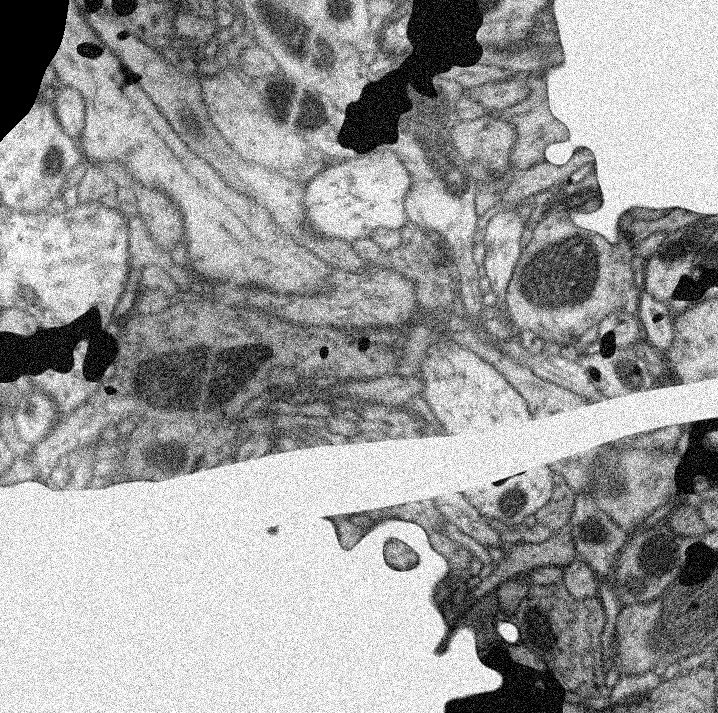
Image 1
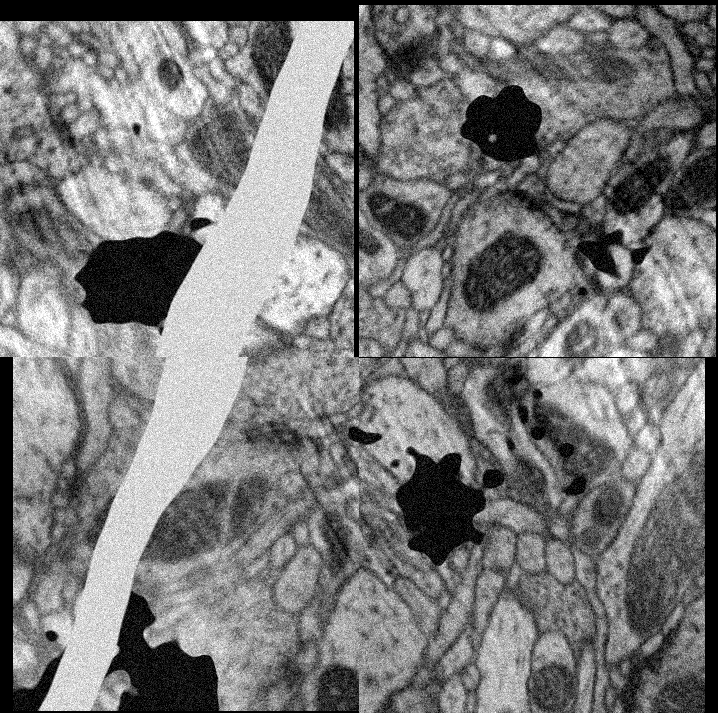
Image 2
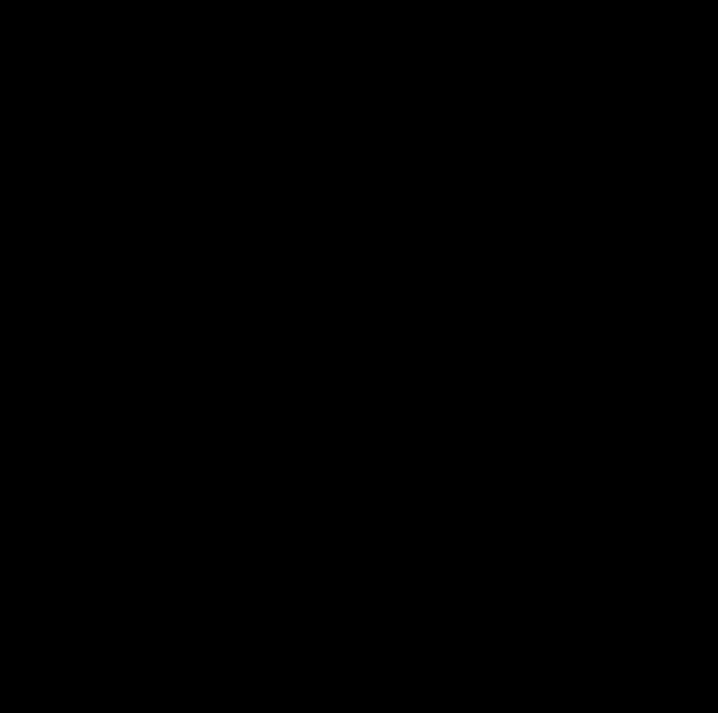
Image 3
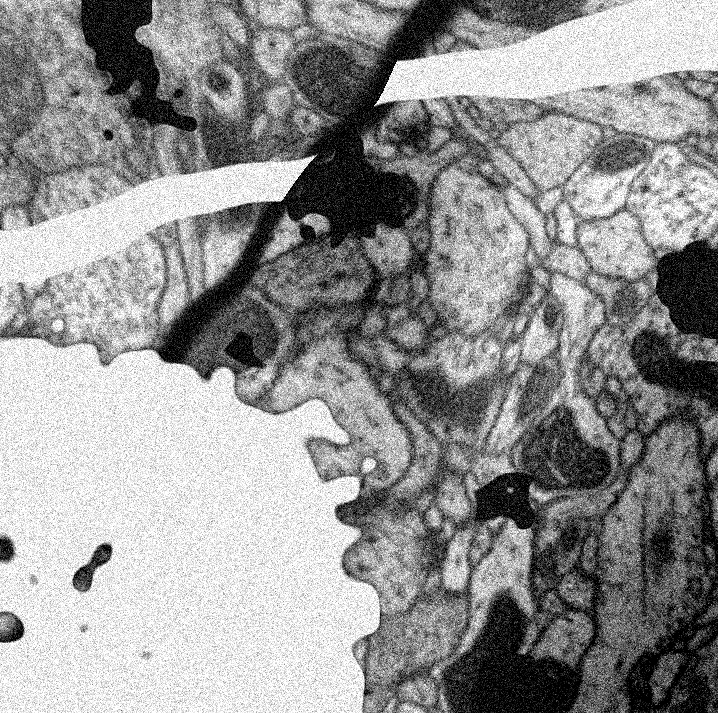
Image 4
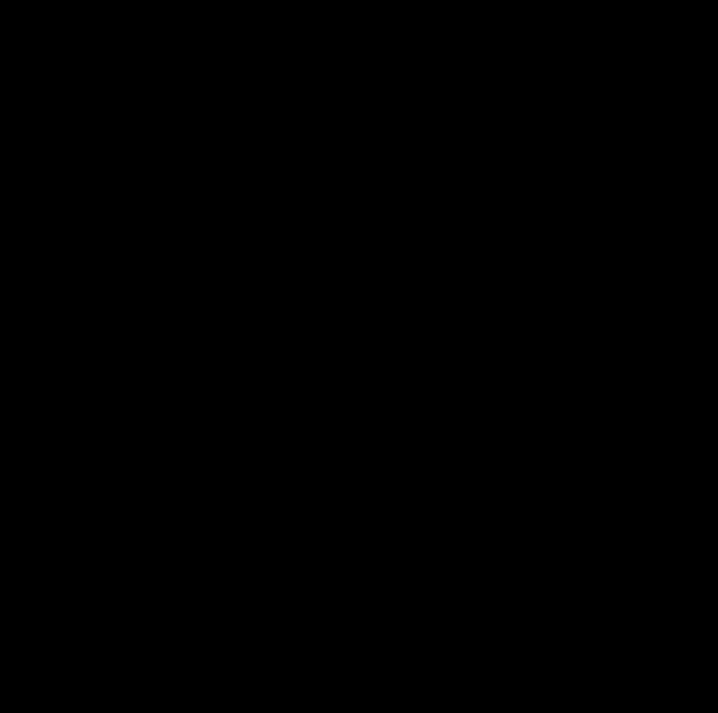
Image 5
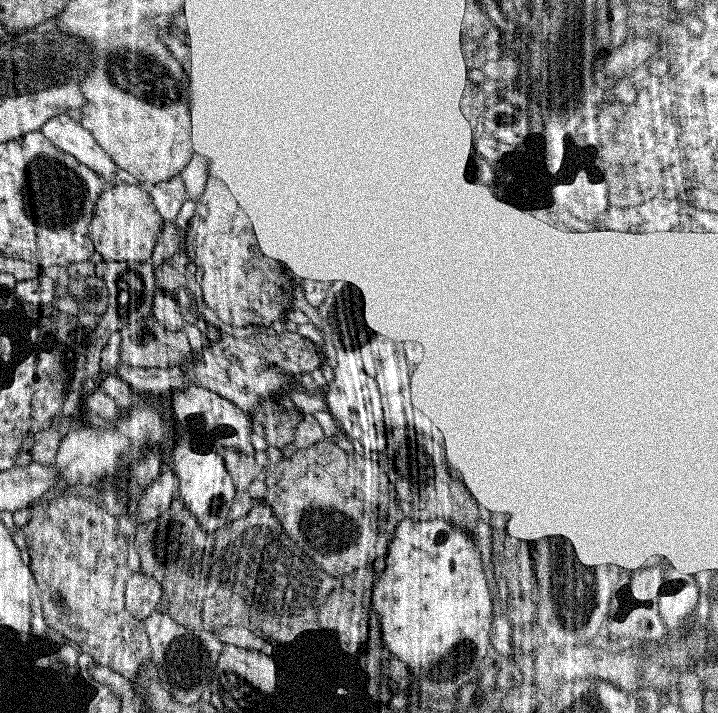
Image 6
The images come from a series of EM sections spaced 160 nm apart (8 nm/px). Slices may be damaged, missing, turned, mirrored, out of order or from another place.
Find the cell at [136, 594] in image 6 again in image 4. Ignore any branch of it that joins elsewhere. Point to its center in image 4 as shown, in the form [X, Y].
[577, 589]

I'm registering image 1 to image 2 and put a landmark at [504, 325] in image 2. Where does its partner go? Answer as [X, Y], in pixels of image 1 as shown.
[554, 318]

